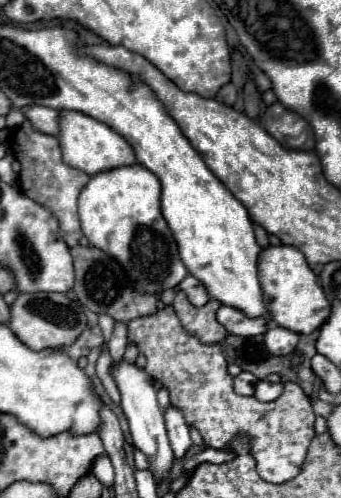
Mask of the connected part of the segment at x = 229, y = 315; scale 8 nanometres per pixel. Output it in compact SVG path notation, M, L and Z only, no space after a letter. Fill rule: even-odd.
M222 306L216 318L230 334L236 334L236 336L256 336L268 330L268 320L264 316L250 318L242 310L232 306Z

